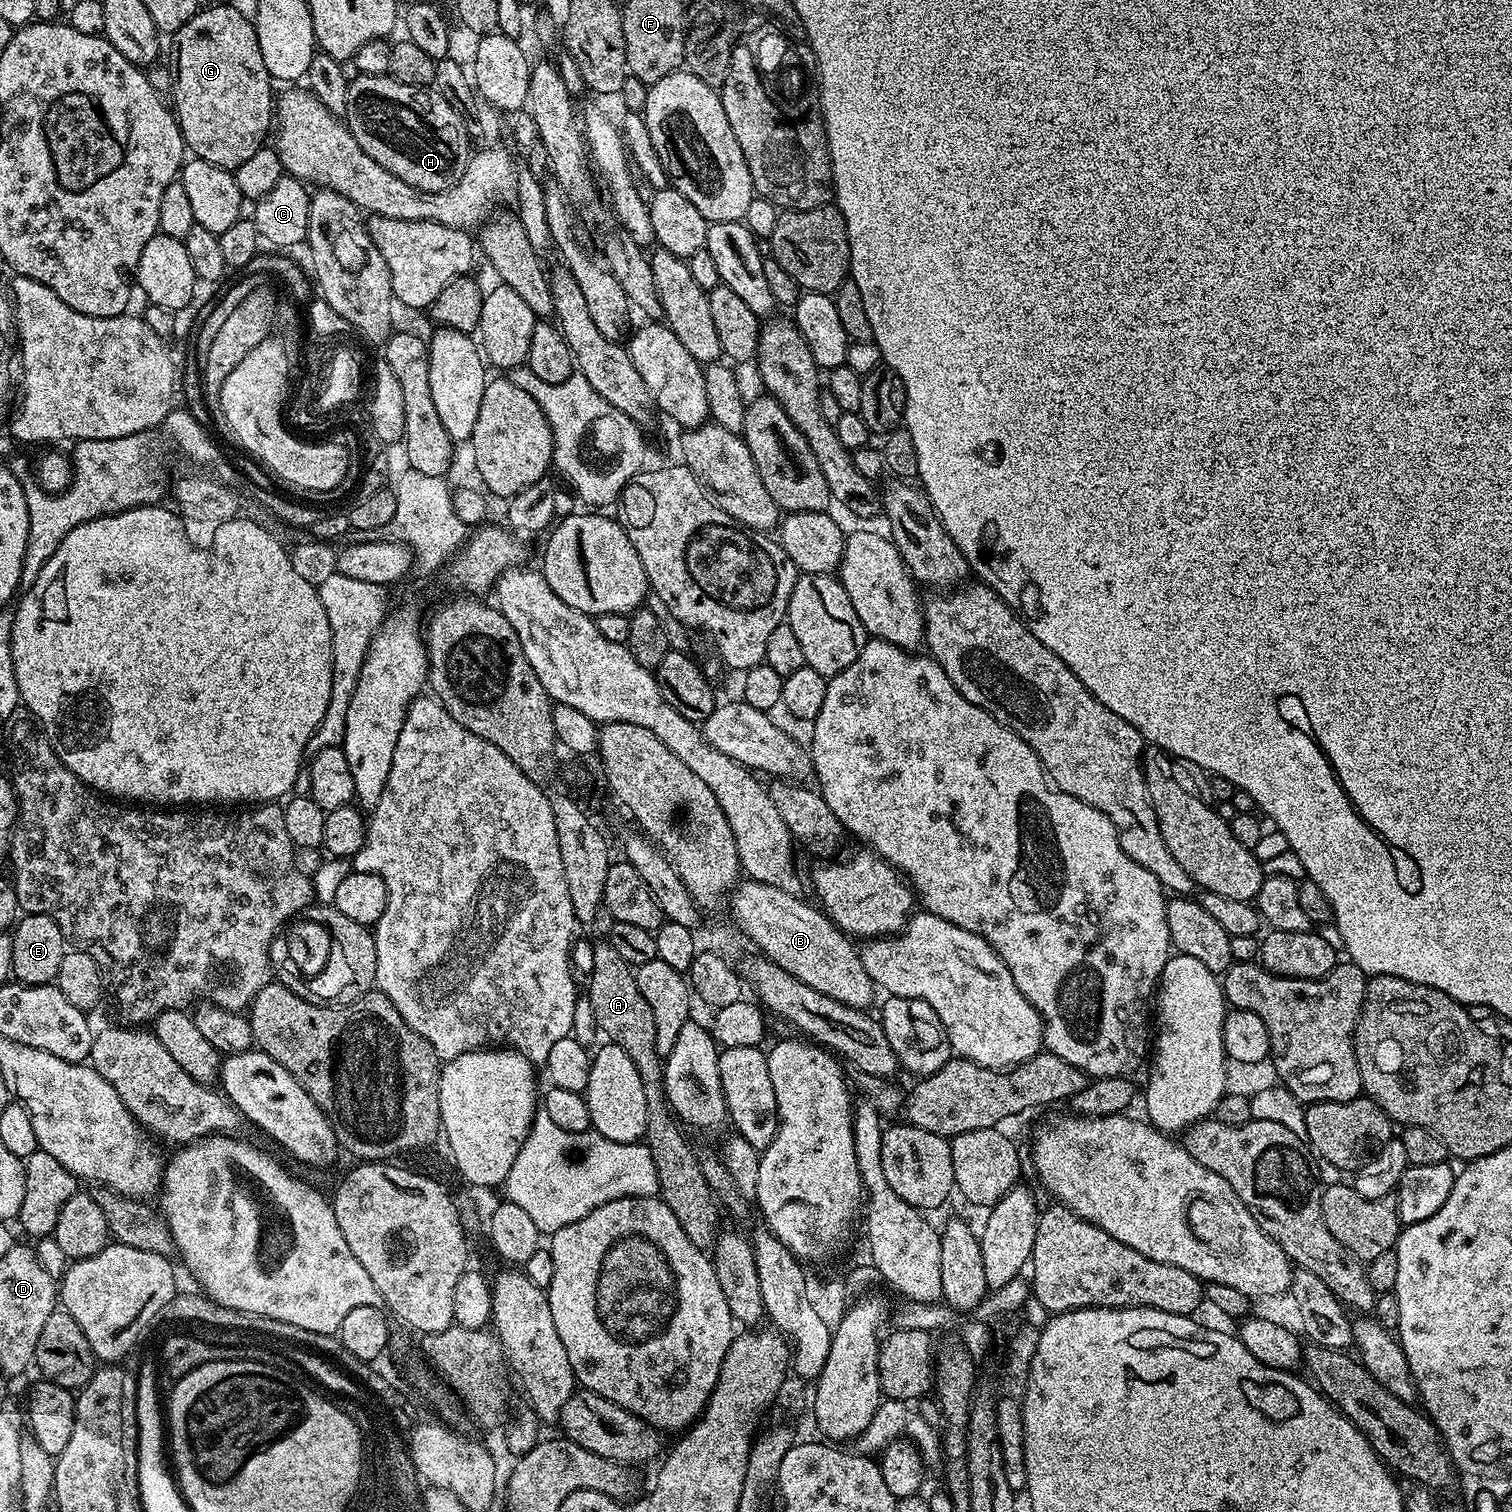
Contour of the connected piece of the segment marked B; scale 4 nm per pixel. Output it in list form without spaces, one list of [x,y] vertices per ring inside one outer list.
[[[745,879],[737,883],[731,893],[732,916],[736,924],[757,944],[759,951],[778,966],[782,967],[794,978],[806,982],[806,986],[814,986],[814,990],[822,990],[829,998],[834,998],[851,1008],[871,1009],[874,985],[870,974],[866,974],[866,966],[862,966],[857,945],[845,933],[840,931],[833,920],[815,903],[807,904],[799,895],[786,893],[778,886],[766,886],[757,880]]]

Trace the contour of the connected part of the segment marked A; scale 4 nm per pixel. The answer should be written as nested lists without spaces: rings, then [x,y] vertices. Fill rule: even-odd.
[[[607,939],[593,941],[593,968],[588,975],[587,1003],[590,1003],[599,1031],[611,1043],[626,1051],[634,1066],[638,1066],[638,1078],[646,1090],[646,1114],[648,1125],[644,1140],[654,1158],[654,1170],[658,1170],[659,1197],[674,1210],[678,1226],[686,1230],[686,1238],[701,1250],[711,1249],[716,1243],[721,1209],[707,1185],[707,1175],[702,1172],[697,1149],[688,1145],[685,1129],[674,1122],[673,1113],[664,1096],[664,1060],[655,1050],[656,1024],[654,1012],[642,992],[638,990],[635,973]]]

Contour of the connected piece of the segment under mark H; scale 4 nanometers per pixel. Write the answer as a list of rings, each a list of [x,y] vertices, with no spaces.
[[[389,74],[382,76],[353,75],[348,82],[346,94],[346,110],[344,111],[348,128],[354,134],[358,146],[378,162],[378,166],[386,166],[394,178],[402,178],[406,186],[414,186],[423,192],[437,192],[454,186],[464,177],[468,169],[468,139],[470,133],[465,117],[460,115],[446,102],[446,98],[435,90],[423,87],[404,85]]]

